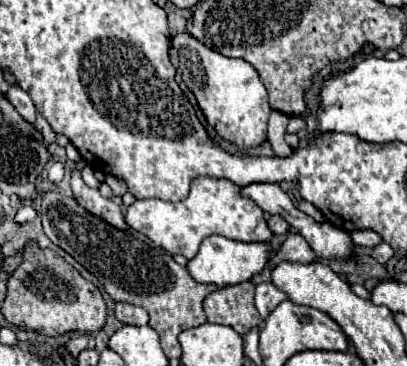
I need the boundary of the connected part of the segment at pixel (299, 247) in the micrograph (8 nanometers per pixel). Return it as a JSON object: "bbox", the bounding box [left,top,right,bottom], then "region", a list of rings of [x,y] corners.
{"bbox":[268,234,316,268],"region":[[[290,234],[286,242],[280,246],[280,250],[272,256],[268,262],[270,268],[278,266],[280,262],[300,262],[300,264],[310,264],[316,262],[316,252],[308,246],[302,234]]]}

